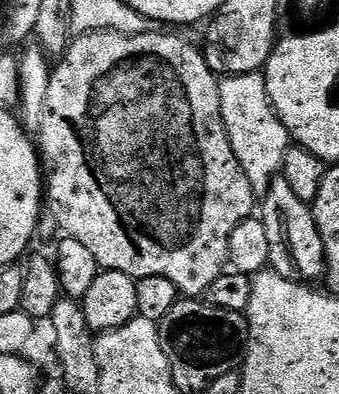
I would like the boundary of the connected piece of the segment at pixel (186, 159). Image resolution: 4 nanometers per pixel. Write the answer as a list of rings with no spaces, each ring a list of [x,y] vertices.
[[[148,31],[141,35],[125,35],[124,33],[90,33],[78,38],[68,48],[65,56],[58,62],[57,68],[54,70],[51,78],[51,86],[47,92],[47,108],[45,110],[45,116],[42,118],[41,124],[43,124],[43,130],[40,131],[39,137],[37,136],[37,145],[41,150],[41,159],[45,164],[46,171],[46,186],[49,188],[49,197],[55,200],[55,205],[59,208],[59,221],[63,224],[63,233],[66,236],[77,239],[77,243],[81,243],[84,247],[89,247],[89,251],[93,251],[93,259],[97,259],[97,263],[104,270],[111,270],[113,272],[123,272],[125,275],[138,279],[140,277],[160,277],[161,279],[169,279],[169,283],[173,283],[179,288],[180,294],[189,296],[191,299],[199,299],[202,293],[206,294],[211,289],[215,281],[221,277],[225,270],[228,268],[231,260],[231,236],[237,227],[243,222],[248,220],[252,216],[251,213],[256,212],[257,209],[257,194],[254,187],[250,183],[250,179],[246,177],[245,171],[242,169],[241,163],[238,162],[237,155],[234,154],[233,147],[230,143],[230,136],[227,134],[226,124],[222,119],[222,99],[219,94],[220,78],[211,70],[206,56],[202,52],[199,53],[186,41],[183,37],[174,37],[174,32],[171,31],[159,31],[163,33],[154,33],[154,31]]]

